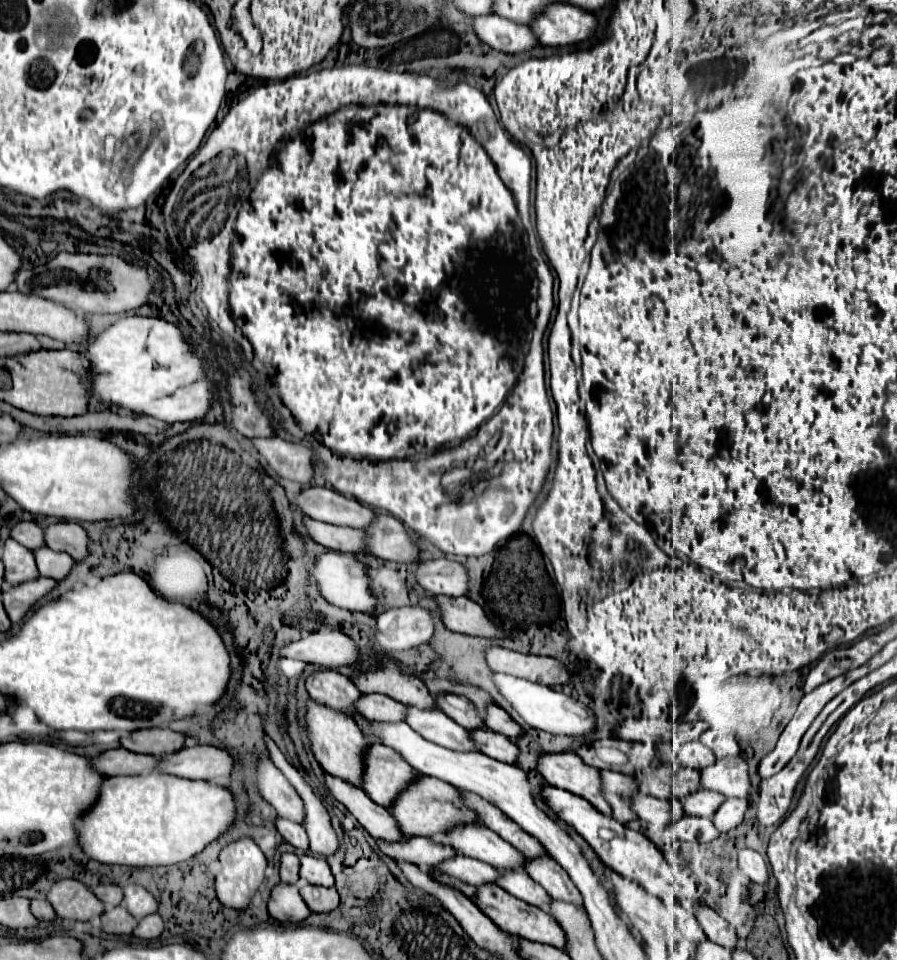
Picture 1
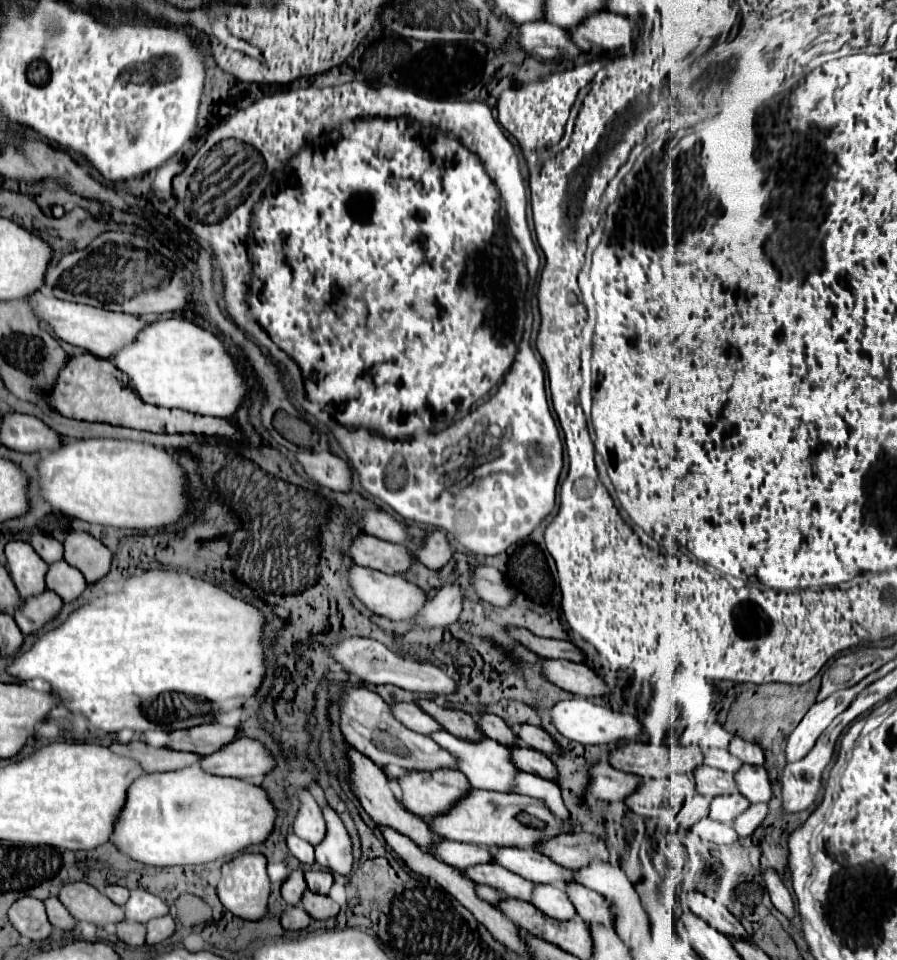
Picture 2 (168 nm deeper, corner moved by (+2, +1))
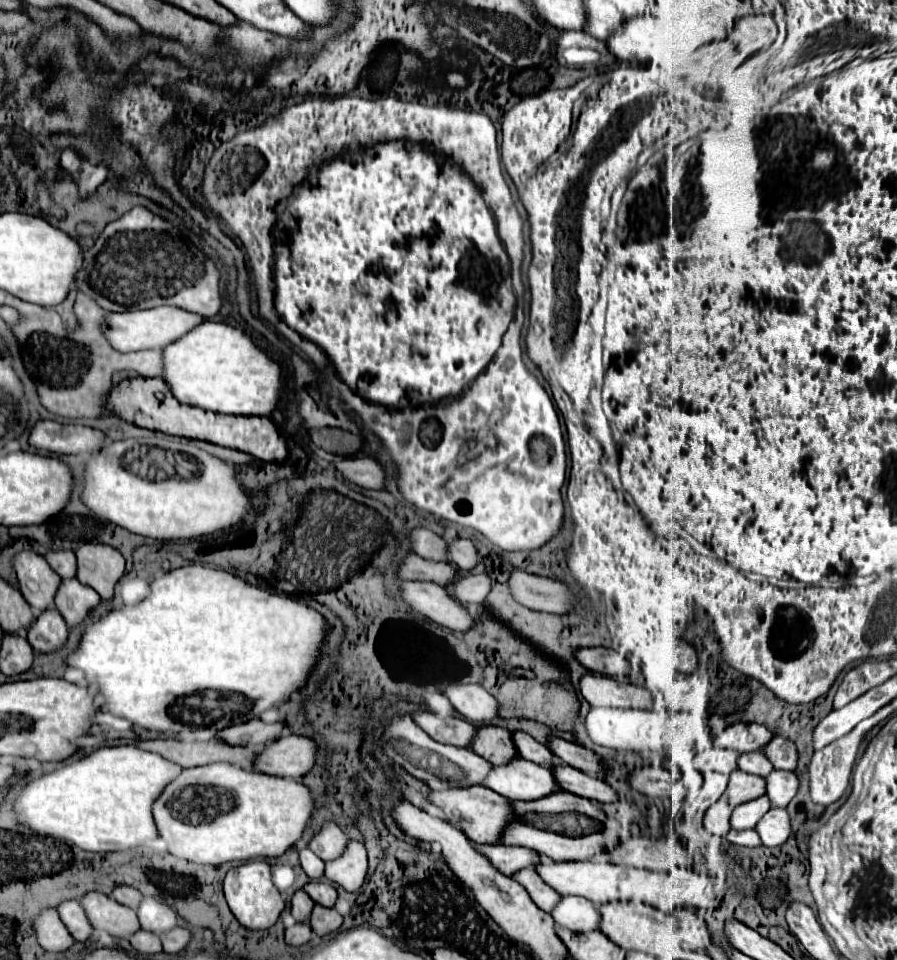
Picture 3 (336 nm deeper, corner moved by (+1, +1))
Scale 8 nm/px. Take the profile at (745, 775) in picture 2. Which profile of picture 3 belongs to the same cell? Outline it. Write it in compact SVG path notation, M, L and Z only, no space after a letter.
M772 771L766 777L766 795L774 807L788 807L800 787L800 779L794 771Z

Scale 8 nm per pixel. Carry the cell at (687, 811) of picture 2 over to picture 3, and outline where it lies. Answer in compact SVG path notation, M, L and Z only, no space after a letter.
M720 800L714 807L710 807L703 815L702 823L706 825L708 831L712 831L714 835L726 835L732 825L730 825L730 813L732 807L728 805L728 801Z

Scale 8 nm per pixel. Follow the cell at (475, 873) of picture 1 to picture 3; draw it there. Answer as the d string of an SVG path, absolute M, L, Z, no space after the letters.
M522 869L514 875L514 879L526 887L528 895L532 897L532 901L546 913L552 913L554 905L558 905L560 901L560 893L556 893L550 885L546 885L542 881L542 877L538 877L538 873L534 873L534 869Z

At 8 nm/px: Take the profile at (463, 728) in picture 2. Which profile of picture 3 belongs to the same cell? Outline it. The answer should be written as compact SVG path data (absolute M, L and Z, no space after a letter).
M482 725L474 739L472 751L488 759L492 765L506 765L518 757L512 733L494 725Z

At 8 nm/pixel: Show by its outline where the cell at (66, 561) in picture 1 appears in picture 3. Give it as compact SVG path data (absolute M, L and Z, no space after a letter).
M64 579L56 593L56 609L60 611L68 627L80 625L88 617L90 609L98 605L100 595L86 585L80 585L76 579Z

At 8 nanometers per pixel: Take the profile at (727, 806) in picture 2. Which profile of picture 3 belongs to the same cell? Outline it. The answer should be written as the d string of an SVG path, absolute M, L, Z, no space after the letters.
M766 795L754 799L754 801L742 803L742 805L734 807L730 823L734 829L754 829L758 825L758 821L768 813L770 807L772 807L772 803Z

